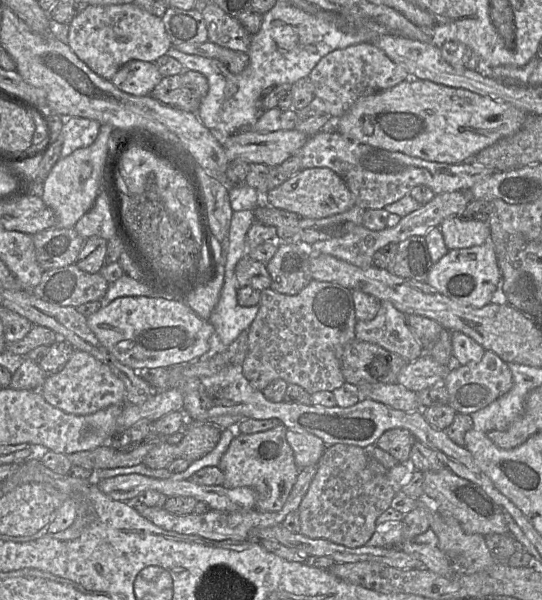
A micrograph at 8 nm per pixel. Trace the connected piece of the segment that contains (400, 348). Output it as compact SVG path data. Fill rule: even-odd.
M380 301L379 311L372 320L357 320L355 324L355 339L377 344L390 352L400 355L407 362L415 361L423 354L422 346L416 340L406 322L406 315L389 301Z

